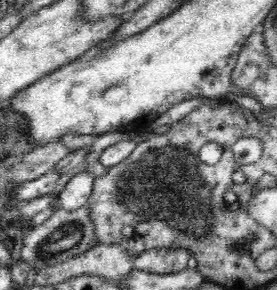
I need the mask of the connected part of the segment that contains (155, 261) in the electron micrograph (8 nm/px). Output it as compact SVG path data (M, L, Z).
M153 248L132 259L135 268L158 274L174 274L187 269L190 253L183 248Z

